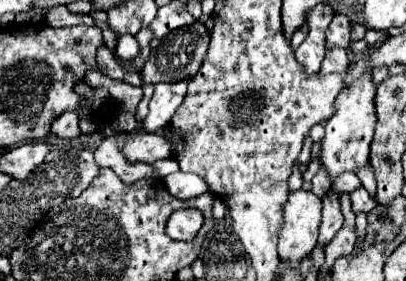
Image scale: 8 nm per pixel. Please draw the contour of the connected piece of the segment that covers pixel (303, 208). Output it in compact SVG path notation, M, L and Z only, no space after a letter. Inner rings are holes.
M293 191L289 193L289 199L285 203L285 223L279 231L279 257L287 265L301 265L301 261L315 249L317 245L317 235L319 235L319 225L321 225L321 199L313 191Z

